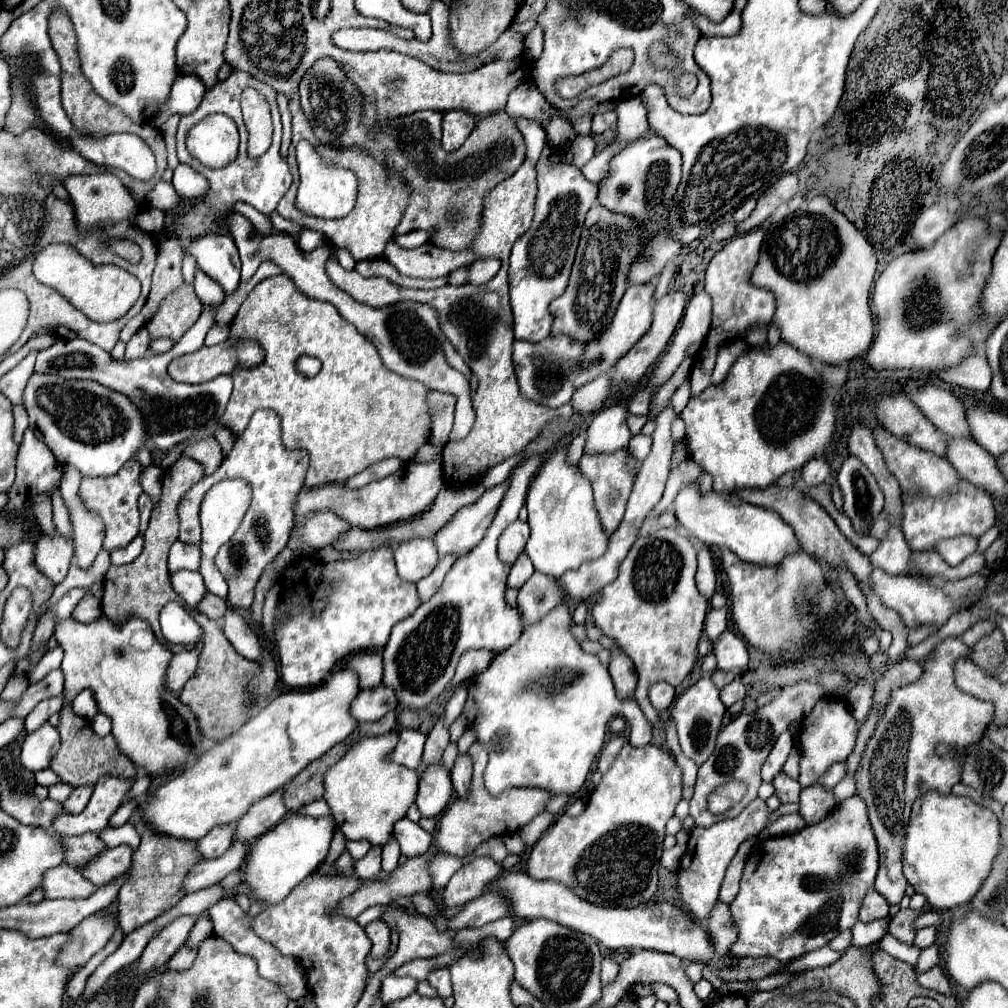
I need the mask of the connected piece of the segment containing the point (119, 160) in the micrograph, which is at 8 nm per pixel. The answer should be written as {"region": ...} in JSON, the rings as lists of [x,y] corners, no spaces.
{"region":[[[108,134],[108,136],[102,136],[100,138],[100,158],[108,160],[108,162],[104,160],[104,166],[122,168],[132,178],[138,178],[138,180],[148,180],[156,172],[156,162],[154,162],[152,150],[146,148],[144,142],[136,134]]]}

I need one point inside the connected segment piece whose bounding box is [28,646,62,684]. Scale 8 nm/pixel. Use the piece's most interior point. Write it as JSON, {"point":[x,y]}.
{"point":[52,658]}

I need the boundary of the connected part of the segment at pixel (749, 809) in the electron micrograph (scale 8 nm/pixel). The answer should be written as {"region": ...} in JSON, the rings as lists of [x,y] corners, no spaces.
{"region":[[[756,798],[742,810],[740,816],[728,818],[728,820],[720,820],[720,822],[716,822],[710,828],[696,826],[690,832],[688,852],[682,856],[680,868],[678,868],[678,886],[680,886],[682,904],[690,910],[690,914],[696,920],[700,920],[700,922],[708,920],[714,904],[718,902],[718,892],[720,892],[720,886],[722,886],[722,880],[724,880],[724,872],[726,872],[730,860],[734,858],[738,846],[746,838],[758,834],[764,828],[768,814],[770,812],[766,808],[766,802],[762,798]]]}

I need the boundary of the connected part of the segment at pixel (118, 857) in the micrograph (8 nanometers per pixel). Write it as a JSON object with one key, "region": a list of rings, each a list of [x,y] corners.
{"region":[[[116,846],[104,850],[92,862],[88,862],[82,868],[82,874],[90,882],[96,882],[96,886],[106,886],[118,876],[126,874],[130,866],[132,866],[132,850],[128,850],[128,846]]]}

